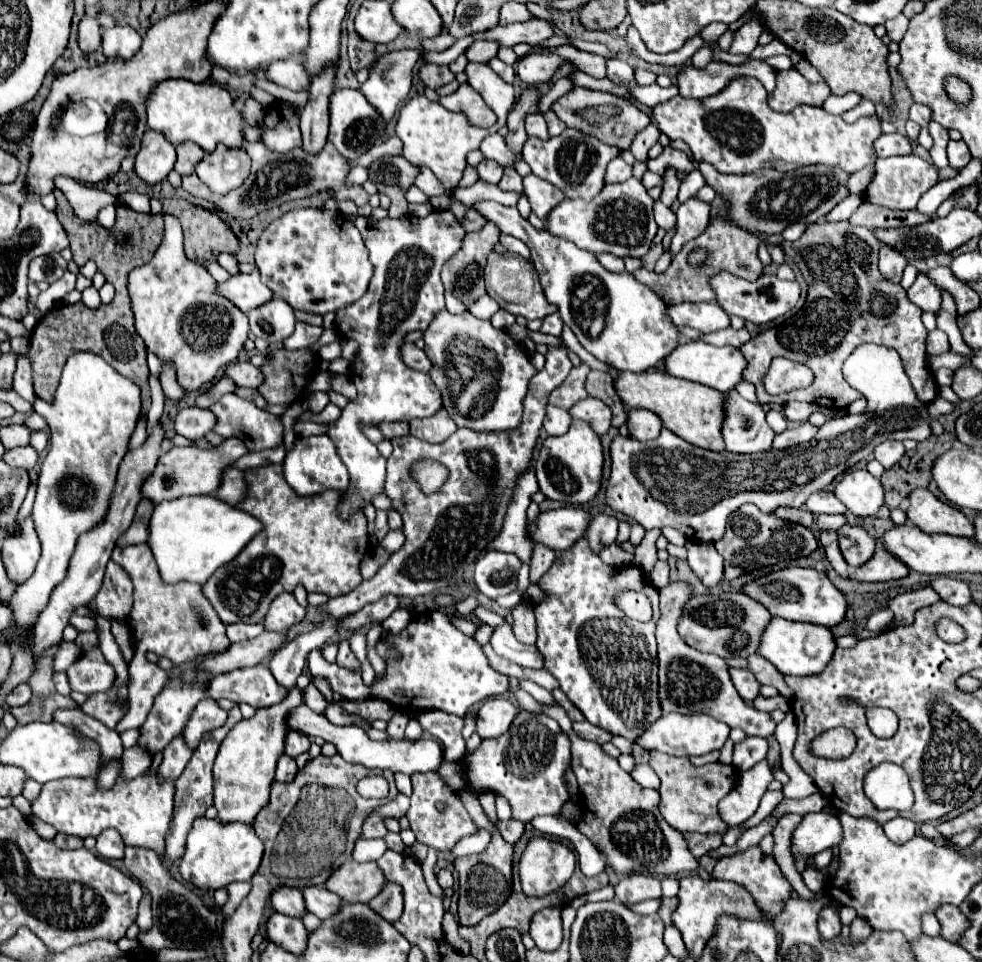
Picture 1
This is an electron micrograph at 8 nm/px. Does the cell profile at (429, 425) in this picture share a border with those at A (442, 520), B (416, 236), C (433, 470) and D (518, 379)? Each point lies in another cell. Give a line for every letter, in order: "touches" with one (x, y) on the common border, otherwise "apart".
A: touches (430, 441)
B: touches (426, 417)
C: apart
D: touches (450, 417)

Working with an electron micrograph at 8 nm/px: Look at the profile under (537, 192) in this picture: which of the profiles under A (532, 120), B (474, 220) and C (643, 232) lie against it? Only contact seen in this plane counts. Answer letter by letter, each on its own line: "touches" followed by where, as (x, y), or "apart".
A: apart
B: apart
C: touches (554, 209)

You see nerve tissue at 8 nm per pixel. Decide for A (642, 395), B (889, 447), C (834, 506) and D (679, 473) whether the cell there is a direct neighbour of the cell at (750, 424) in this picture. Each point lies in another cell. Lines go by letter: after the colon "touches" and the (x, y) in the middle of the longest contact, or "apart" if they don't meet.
A: touches (723, 422)
B: apart
C: apart
D: touches (748, 453)

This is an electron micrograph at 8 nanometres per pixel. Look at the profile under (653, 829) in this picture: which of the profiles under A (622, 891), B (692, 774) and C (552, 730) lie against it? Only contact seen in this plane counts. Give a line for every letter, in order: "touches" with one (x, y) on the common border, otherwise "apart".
A: touches (640, 873)
B: touches (663, 816)
C: touches (564, 733)

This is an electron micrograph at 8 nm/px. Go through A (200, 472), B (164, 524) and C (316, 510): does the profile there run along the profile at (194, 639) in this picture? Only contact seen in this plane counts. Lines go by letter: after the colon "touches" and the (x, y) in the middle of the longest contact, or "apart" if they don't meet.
A: touches (149, 501)
B: touches (155, 560)
C: touches (212, 606)

